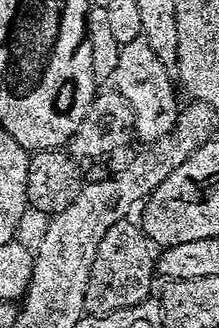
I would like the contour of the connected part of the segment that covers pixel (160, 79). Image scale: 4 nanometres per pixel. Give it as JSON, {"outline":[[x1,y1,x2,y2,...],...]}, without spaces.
{"outline":[[141,35,130,39,130,43,120,46,118,67,114,78,115,88,132,104,134,111,134,133,141,137,141,142,157,141,176,126,180,118,181,102,176,102,176,85,174,73,168,70,159,48]]}

